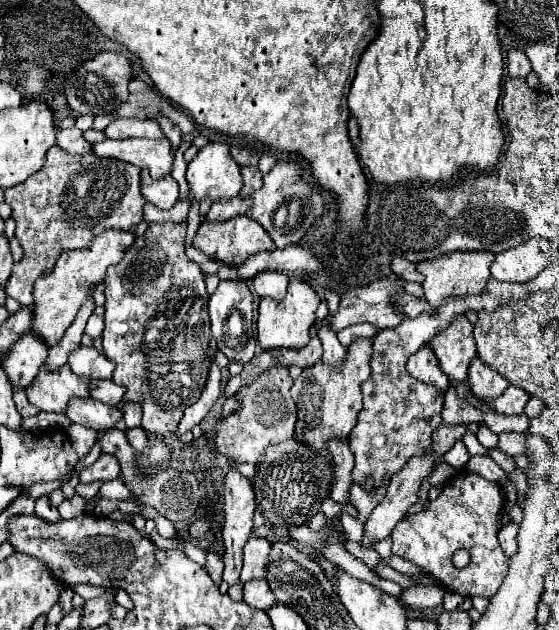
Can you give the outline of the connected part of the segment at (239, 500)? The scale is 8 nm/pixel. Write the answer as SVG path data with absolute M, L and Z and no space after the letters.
M229 461L229 473L225 477L225 493L223 493L223 513L225 513L225 525L223 525L223 543L225 543L225 571L223 571L223 581L229 585L239 583L239 573L241 573L241 559L243 559L243 545L247 543L247 537L253 529L253 511L257 507L255 501L255 491L251 489L251 479L243 477L235 469L235 461Z

